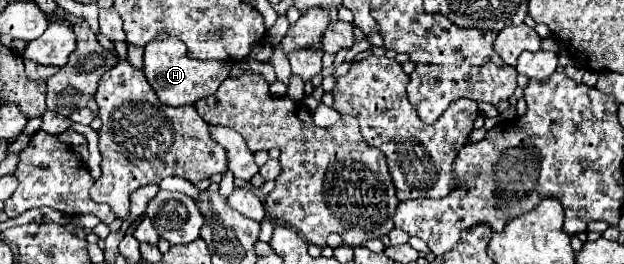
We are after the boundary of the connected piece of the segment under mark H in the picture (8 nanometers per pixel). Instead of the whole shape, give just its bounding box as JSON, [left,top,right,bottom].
[144,36,230,106]

